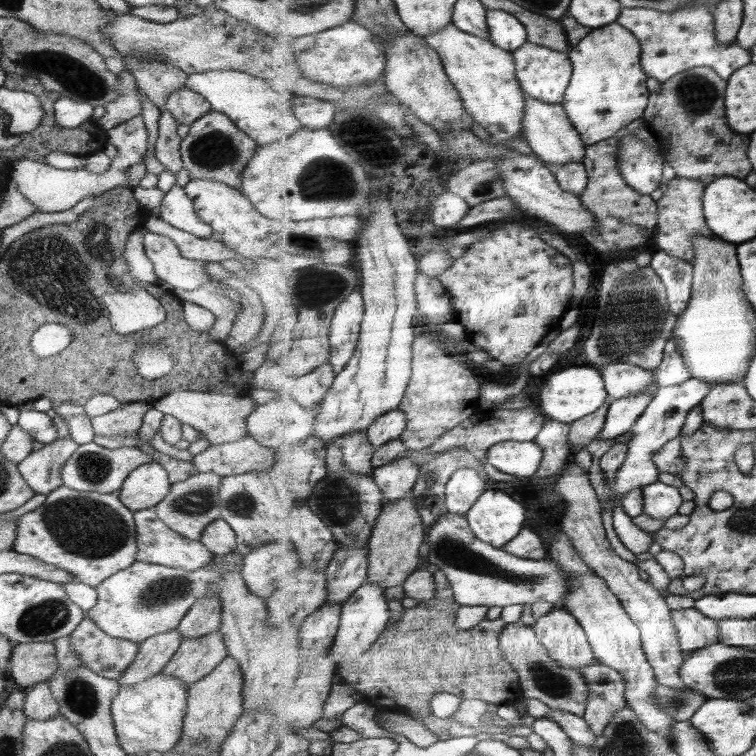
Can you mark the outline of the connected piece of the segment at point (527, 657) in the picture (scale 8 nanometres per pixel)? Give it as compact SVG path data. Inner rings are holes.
M522 621L509 624L501 634L501 644L506 659L512 662L521 674L525 697L542 700L552 709L564 710L582 717L587 714L590 688L586 678L580 670L565 668L558 660L551 658L548 648L540 641L532 626L526 626Z

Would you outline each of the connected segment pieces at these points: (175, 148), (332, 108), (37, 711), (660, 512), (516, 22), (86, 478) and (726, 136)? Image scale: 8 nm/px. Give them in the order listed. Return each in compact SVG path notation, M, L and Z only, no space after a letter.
M162 111L159 119L159 135L155 144L155 157L165 170L178 176L184 168L179 151L181 138L176 133L177 120L170 111Z
M298 96L295 112L306 128L326 128L334 122L338 106L326 100Z
M50 682L39 683L25 693L23 714L27 719L48 720L59 715L60 707L50 691Z
M658 481L643 488L645 492L645 513L668 520L676 516L681 509L682 504L686 502L682 492L674 486Z
M490 10L488 26L495 44L506 50L517 51L529 42L529 28L514 13L507 10Z
M94 442L82 444L62 467L62 484L80 492L117 493L130 472L141 464L148 464L151 459L150 454L145 454L136 447L108 449Z
M698 67L674 76L673 79L663 83L663 89L660 92L651 93L644 119L648 124L653 124L657 132L660 132L663 154L678 176L695 179L708 186L722 176L736 176L740 180L747 181L748 176L754 171L749 155L750 145L753 142L752 134L739 133L729 125L728 88L729 81L722 78L715 68Z

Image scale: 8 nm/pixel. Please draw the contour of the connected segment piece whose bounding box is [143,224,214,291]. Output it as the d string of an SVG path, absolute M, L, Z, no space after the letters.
M147 224L143 225L144 233L144 251L145 255L152 261L156 276L170 284L170 286L177 290L196 290L199 286L202 286L204 282L209 281L212 278L204 269L206 260L188 260L184 258L176 243L172 239L158 235L157 233L148 230Z

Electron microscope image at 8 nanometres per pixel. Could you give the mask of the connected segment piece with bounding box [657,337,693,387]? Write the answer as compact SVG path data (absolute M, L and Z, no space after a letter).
M672 337L665 350L666 356L658 368L660 387L682 384L693 377L690 367L678 346L678 341Z

